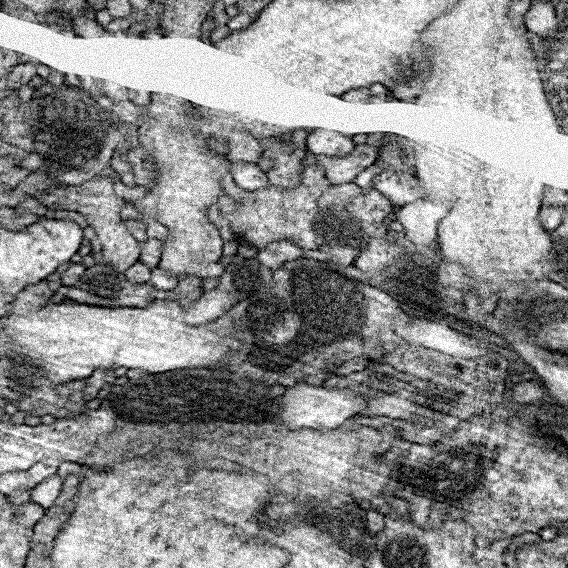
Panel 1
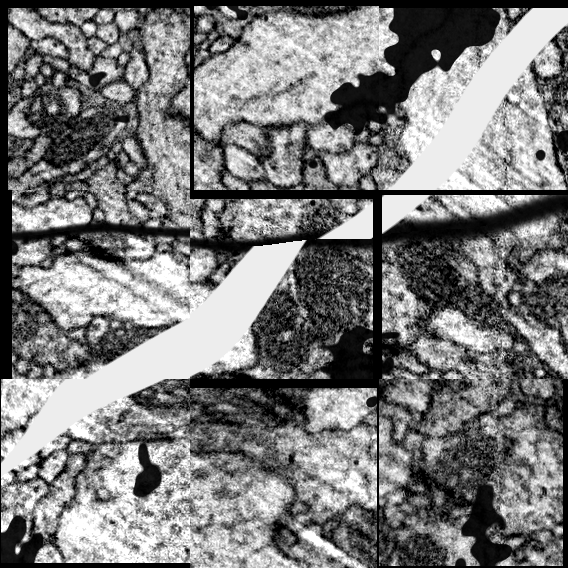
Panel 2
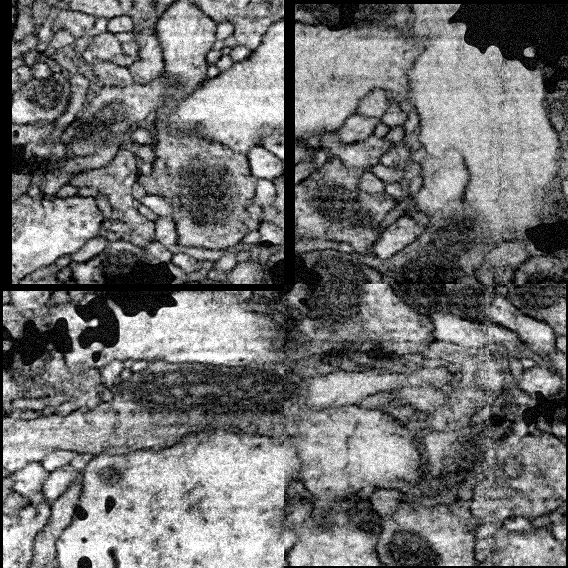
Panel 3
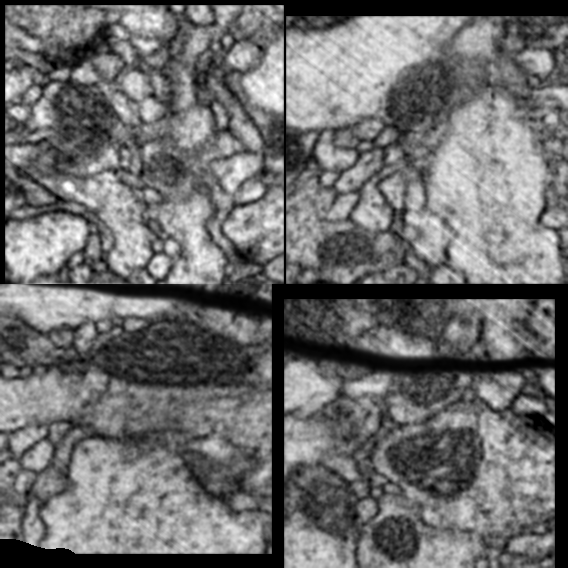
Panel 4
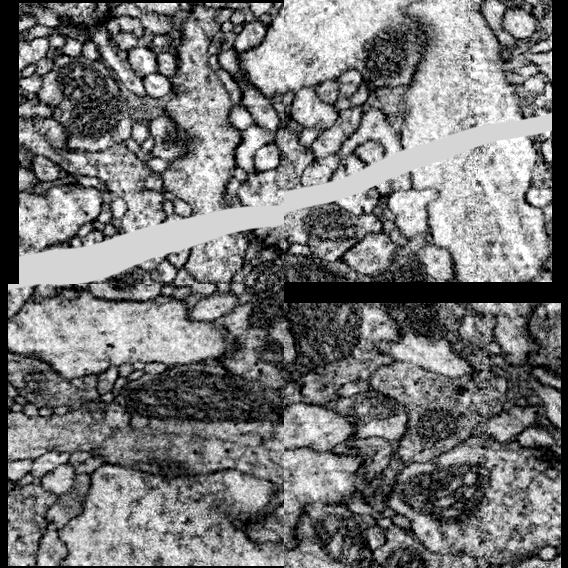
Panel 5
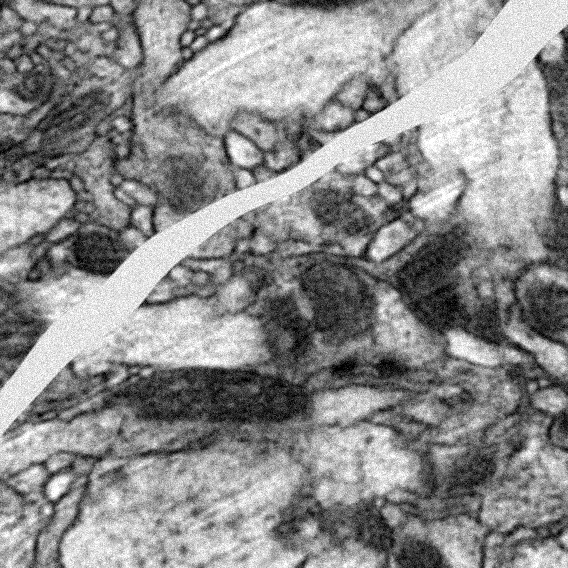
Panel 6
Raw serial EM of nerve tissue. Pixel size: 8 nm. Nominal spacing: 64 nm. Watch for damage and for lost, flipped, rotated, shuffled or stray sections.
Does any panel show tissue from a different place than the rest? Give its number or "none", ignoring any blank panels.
none

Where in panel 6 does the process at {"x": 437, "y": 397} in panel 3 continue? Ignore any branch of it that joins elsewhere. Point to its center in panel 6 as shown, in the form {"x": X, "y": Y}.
{"x": 430, "y": 413}

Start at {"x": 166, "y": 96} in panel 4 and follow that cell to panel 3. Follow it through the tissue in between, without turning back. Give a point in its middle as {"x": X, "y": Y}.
{"x": 149, "y": 65}

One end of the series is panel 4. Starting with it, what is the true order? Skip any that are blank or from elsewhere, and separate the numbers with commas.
4, 5, 1, 2, 6, 3

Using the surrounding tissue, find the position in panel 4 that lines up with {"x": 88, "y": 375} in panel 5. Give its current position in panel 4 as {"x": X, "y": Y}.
{"x": 66, "y": 330}

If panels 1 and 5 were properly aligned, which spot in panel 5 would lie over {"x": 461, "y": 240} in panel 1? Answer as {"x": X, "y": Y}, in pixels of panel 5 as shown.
{"x": 452, "y": 221}

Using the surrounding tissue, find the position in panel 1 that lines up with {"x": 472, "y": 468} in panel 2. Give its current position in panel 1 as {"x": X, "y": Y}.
{"x": 461, "y": 474}

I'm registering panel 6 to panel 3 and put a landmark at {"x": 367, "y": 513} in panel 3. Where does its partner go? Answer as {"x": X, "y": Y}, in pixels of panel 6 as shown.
{"x": 378, "y": 527}

